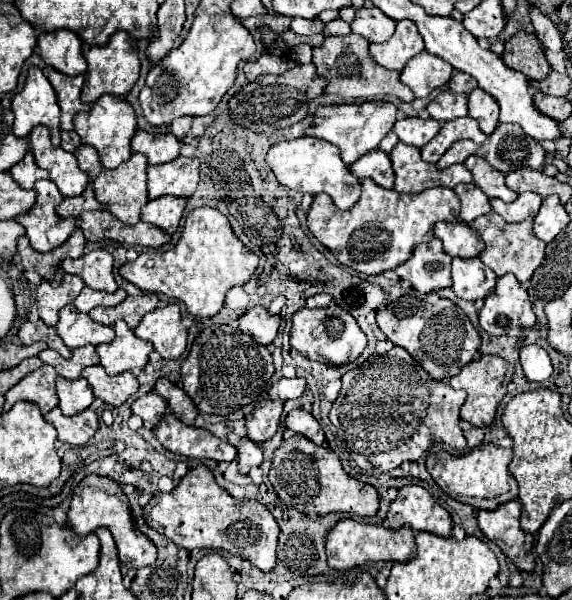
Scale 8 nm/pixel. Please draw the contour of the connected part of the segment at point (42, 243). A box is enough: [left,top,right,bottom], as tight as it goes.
[16,180,76,252]

